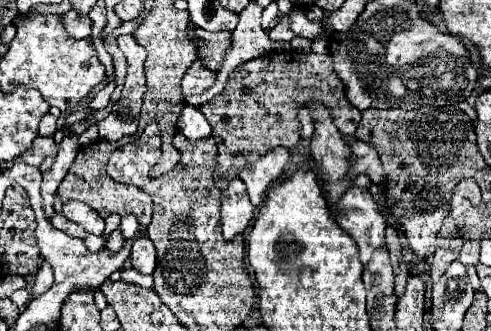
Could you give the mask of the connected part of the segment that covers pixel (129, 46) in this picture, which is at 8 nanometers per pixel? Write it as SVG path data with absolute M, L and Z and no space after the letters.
M119 35L117 37L119 49L125 53L127 59L127 79L123 85L121 101L113 105L111 115L97 123L99 137L107 141L119 141L125 135L135 135L139 123L141 101L145 93L145 59L147 51L143 45L135 41L133 35Z

